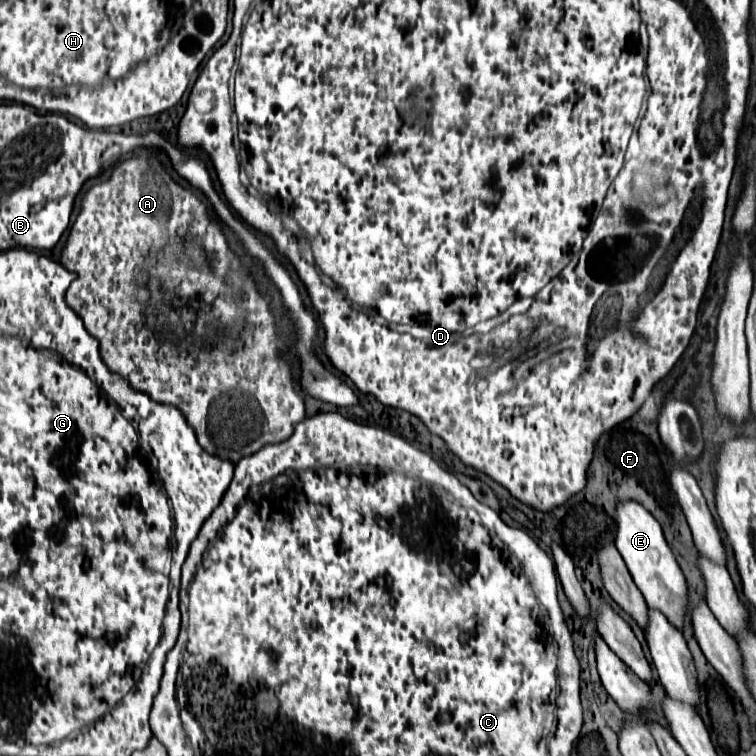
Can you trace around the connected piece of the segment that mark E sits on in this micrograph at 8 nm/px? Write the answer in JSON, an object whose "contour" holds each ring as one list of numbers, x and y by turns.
{"contour":[[624,501,616,507,616,547,626,561,626,567,636,583,636,587,642,591,646,603,650,609,656,609,664,613,664,617,682,631,684,617,688,611,688,585,686,577,668,547,660,523,636,501]]}

